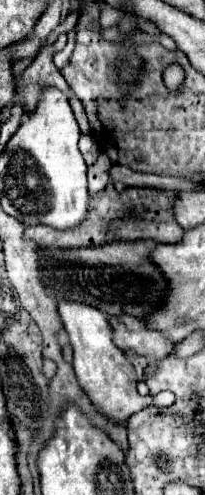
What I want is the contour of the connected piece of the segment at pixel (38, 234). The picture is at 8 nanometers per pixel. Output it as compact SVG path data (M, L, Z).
M112 181L108 183L104 195L90 195L88 217L82 227L74 231L54 231L46 225L26 227L26 241L36 243L38 247L62 247L62 249L82 249L98 247L112 241L132 241L132 239L154 239L156 243L178 243L182 241L184 229L174 219L174 191L158 191L150 187L126 187L124 193L116 193Z

